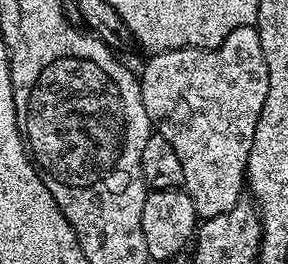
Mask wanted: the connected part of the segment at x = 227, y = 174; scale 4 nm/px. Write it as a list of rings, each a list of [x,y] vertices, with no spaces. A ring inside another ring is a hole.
[[[256,26],[240,27],[218,47],[180,47],[158,51],[148,58],[145,68],[139,71],[139,82],[152,130],[175,149],[183,164],[183,190],[191,197],[197,216],[202,220],[219,217],[219,213],[227,213],[242,202],[247,187],[247,157],[251,153],[251,141],[255,141],[255,125],[259,125],[259,113],[263,113],[263,101],[267,101],[269,88],[263,41],[259,41]]]

